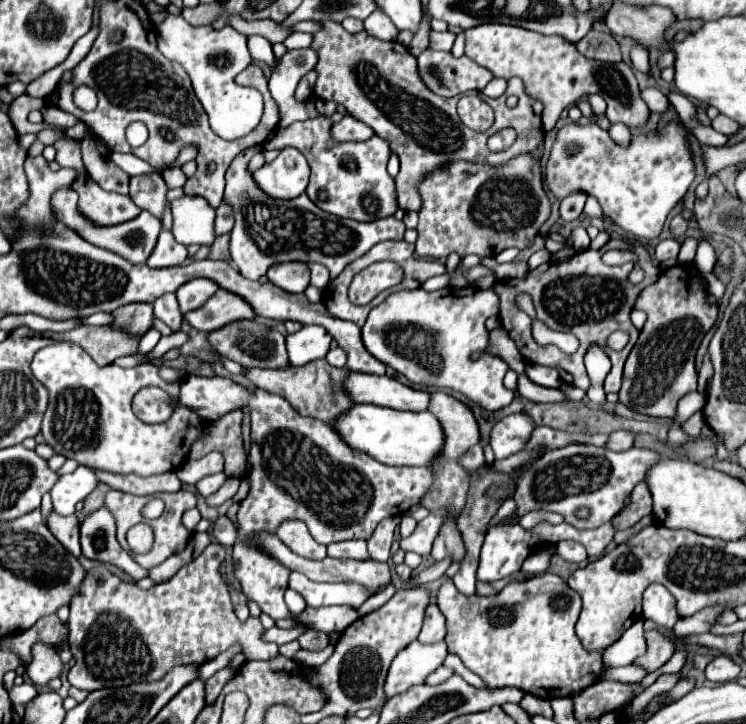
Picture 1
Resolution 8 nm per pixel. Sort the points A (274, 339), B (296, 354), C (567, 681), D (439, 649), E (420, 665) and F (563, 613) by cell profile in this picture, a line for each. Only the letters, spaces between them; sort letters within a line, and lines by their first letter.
A
B
C F
D E

